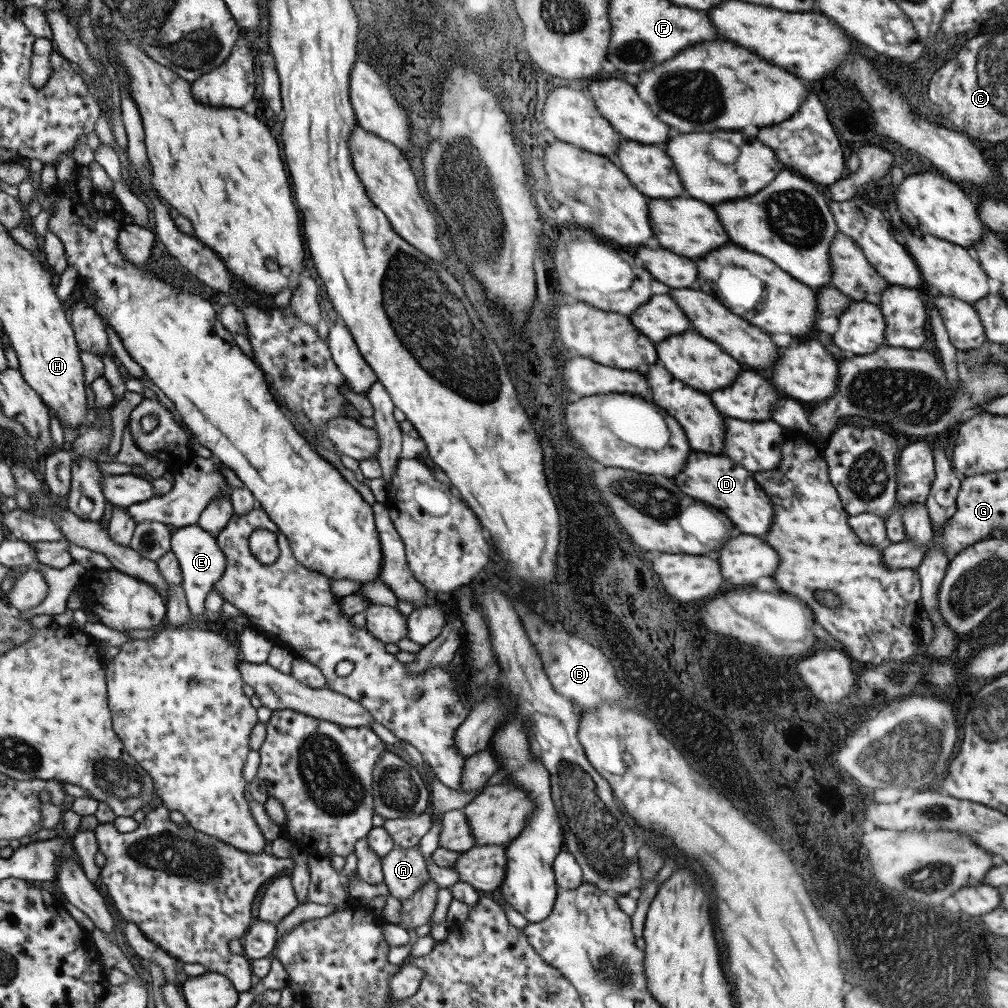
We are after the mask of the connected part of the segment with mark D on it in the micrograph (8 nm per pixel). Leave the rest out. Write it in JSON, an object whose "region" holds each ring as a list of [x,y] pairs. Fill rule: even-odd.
{"region":[[[691,452],[687,456],[685,466],[679,470],[679,474],[675,476],[674,480],[675,486],[683,494],[725,512],[725,516],[731,520],[731,524],[741,534],[761,536],[761,534],[767,532],[769,522],[773,518],[769,498],[755,484],[755,481],[751,478],[751,473],[748,470],[743,470],[743,467],[739,464],[729,462],[723,456],[713,456],[713,454],[705,454],[705,452]]]}

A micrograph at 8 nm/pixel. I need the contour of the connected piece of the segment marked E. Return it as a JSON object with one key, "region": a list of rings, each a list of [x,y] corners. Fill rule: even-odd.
{"region":[[[191,524],[183,526],[170,534],[170,551],[177,559],[181,574],[182,574],[182,591],[186,598],[186,604],[190,612],[190,627],[205,628],[207,623],[203,620],[204,601],[207,593],[212,589],[213,583],[224,571],[225,557],[220,551],[215,537],[211,536],[205,529]]]}

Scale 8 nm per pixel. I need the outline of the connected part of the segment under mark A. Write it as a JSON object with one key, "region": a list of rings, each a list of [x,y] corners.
{"region":[[[395,846],[380,858],[383,884],[401,903],[429,881],[425,860],[417,847]]]}

